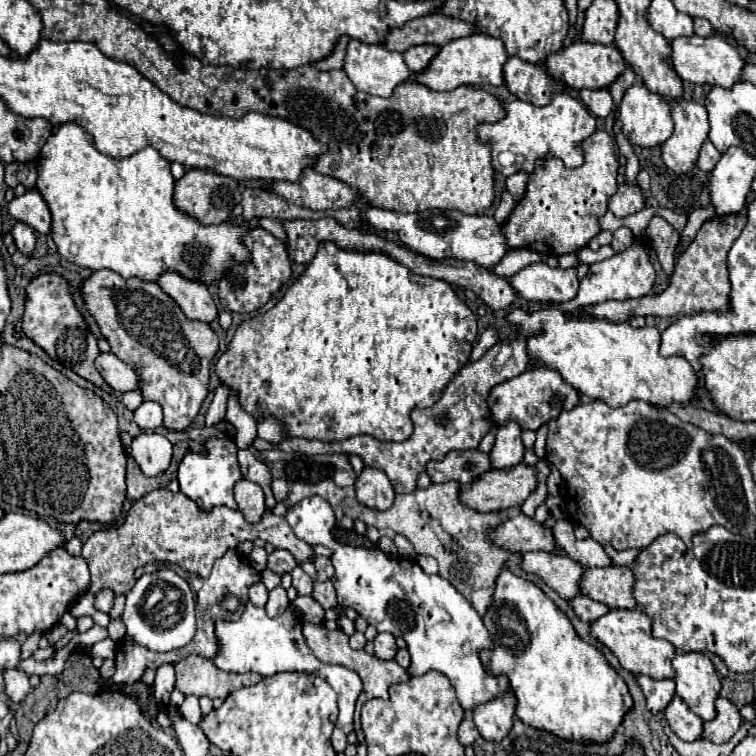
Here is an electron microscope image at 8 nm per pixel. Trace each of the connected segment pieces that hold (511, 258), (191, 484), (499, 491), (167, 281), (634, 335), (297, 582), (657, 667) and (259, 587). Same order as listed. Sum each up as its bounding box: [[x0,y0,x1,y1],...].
[[492,249,547,278],[178,436,242,510],[460,462,538,512],[158,272,218,324],[508,306,698,408],[292,566,314,596],[592,608,676,680],[250,582,268,606]]

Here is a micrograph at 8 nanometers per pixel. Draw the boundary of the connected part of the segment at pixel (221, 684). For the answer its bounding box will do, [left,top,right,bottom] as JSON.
[176,656,232,698]

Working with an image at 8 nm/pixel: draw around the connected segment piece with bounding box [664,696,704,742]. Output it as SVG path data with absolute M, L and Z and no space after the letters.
M678 696L672 700L672 704L664 710L666 714L666 720L670 724L670 728L676 732L678 738L682 740L698 740L702 738L702 728L704 728L704 722L700 720L700 716L696 716L688 704L684 704L684 700L680 700Z

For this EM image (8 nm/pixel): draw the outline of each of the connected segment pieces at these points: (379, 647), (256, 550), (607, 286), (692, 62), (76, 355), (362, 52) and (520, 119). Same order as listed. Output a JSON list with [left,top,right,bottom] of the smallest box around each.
[[374,632,398,660],[249,547,268,572],[558,234,656,312],[670,36,746,88],[22,274,114,394],[344,40,410,98],[478,92,596,176]]

